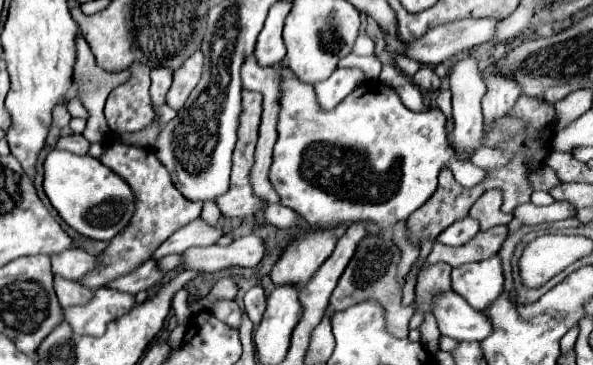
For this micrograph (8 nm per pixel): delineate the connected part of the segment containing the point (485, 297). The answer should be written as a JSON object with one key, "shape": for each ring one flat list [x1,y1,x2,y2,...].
{"shape":[[499,252,493,258,463,264,451,272,453,292,461,294,475,310,489,308,503,290,503,266]]}

